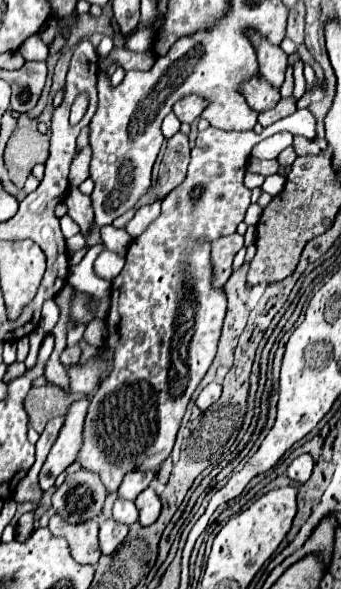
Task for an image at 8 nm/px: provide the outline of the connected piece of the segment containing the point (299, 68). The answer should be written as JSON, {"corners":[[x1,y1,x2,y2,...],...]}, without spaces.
{"corners":[[301,58,297,60,296,64,294,65,294,89,292,96,295,98,295,100,299,100,306,90,306,81,304,77,304,63]]}

